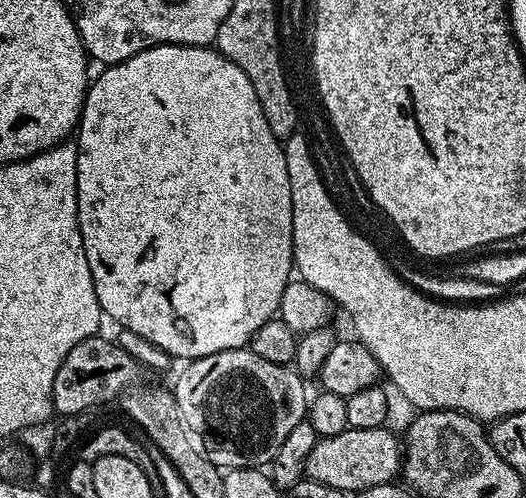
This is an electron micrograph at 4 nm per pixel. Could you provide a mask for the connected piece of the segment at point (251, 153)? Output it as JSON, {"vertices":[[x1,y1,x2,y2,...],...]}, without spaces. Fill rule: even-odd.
{"vertices":[[167,43,146,49,142,53,134,53,121,63,114,63,103,68,100,76,93,78,88,85,88,91,84,94,84,107,80,111,80,121,78,124,78,134,75,136,76,145,76,204,78,205,78,225,82,233,82,245,86,249,86,261,88,262,88,271,94,277,94,293,100,302,101,312,108,315,123,330,130,333,139,333,146,337,146,341,154,341,158,349,162,349,167,355,171,355,176,361,191,361,201,359,214,353,222,353,226,349,238,349,239,347,248,347,252,342,254,333,266,325,266,321,277,318,280,302,282,301,282,289,290,282,294,275,294,264,292,262,292,194,290,193,290,173,286,173,286,157,281,140,270,129,266,121,266,113,262,113,262,105,258,101,258,93,254,93,254,85,250,85,250,77,234,65,219,51,211,46,206,47,187,47,177,43]]}

